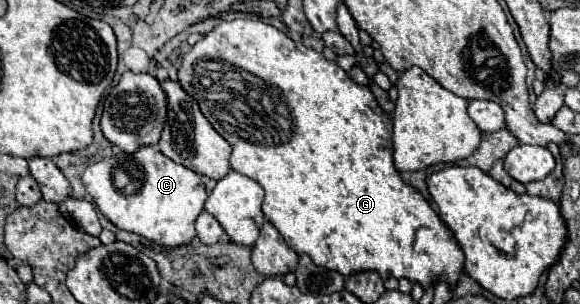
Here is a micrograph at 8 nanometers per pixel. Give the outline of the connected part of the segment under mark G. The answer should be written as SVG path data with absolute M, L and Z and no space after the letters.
M244 17L232 21L220 21L210 33L206 33L182 59L182 65L178 69L176 81L184 87L184 91L194 97L200 105L200 111L210 121L210 125L232 145L232 157L230 165L234 171L258 181L264 189L264 203L262 213L264 217L280 231L280 235L286 239L286 243L296 253L306 253L312 257L314 263L320 263L322 267L328 267L332 271L338 271L340 275L348 277L356 271L378 271L382 279L396 277L408 277L412 283L420 283L424 287L432 285L436 279L446 279L452 287L456 285L462 269L464 269L464 255L458 247L456 239L448 231L448 227L442 223L442 219L436 215L436 211L428 205L428 201L412 187L406 185L396 171L392 163L392 123L388 121L386 113L376 103L372 91L366 85L358 85L350 79L350 75L336 63L324 59L322 53L304 47L302 43L294 43L286 33L278 31L276 27L264 23L260 19Z

